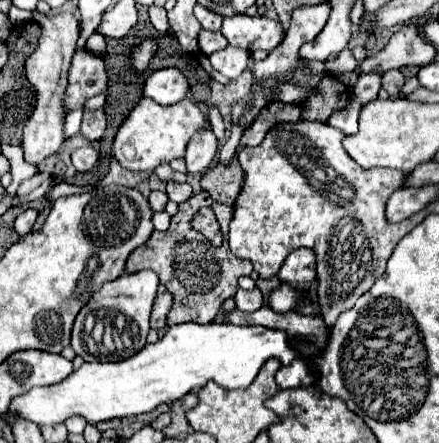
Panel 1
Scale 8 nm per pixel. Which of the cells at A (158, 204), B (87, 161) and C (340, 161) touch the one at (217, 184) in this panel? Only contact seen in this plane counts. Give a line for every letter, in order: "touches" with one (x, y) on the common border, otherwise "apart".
A: apart
B: apart
C: touches (242, 181)

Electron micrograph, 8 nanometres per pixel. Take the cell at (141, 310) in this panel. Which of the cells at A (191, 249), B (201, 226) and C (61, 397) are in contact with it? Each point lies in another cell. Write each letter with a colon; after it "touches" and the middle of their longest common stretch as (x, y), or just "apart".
A: touches (146, 269)
B: apart
C: touches (135, 353)

